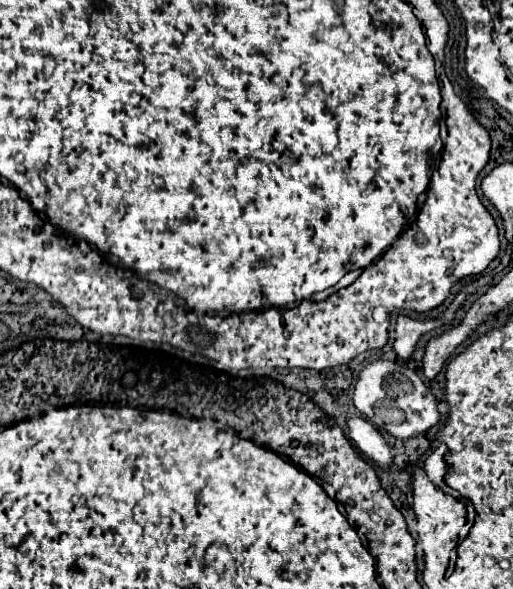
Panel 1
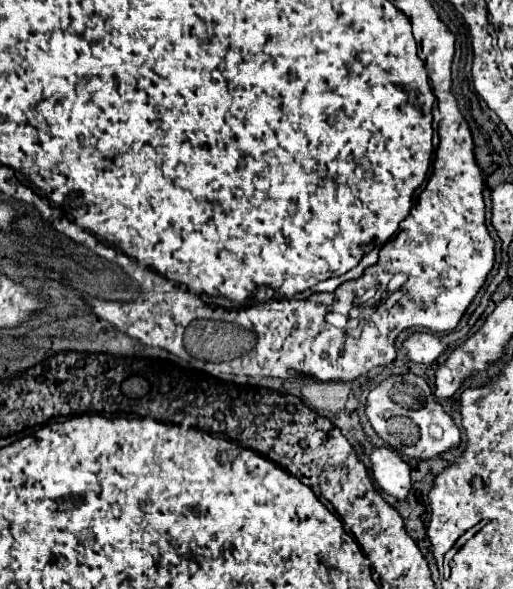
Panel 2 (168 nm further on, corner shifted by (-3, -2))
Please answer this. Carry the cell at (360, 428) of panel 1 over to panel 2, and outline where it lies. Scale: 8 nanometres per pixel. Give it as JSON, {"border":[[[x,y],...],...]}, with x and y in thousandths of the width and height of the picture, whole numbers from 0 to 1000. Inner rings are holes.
{"border":[[[729,759],[721,779],[725,779],[725,806],[741,823],[741,830],[788,851],[803,830],[799,793],[788,786],[788,779],[756,759]]]}

